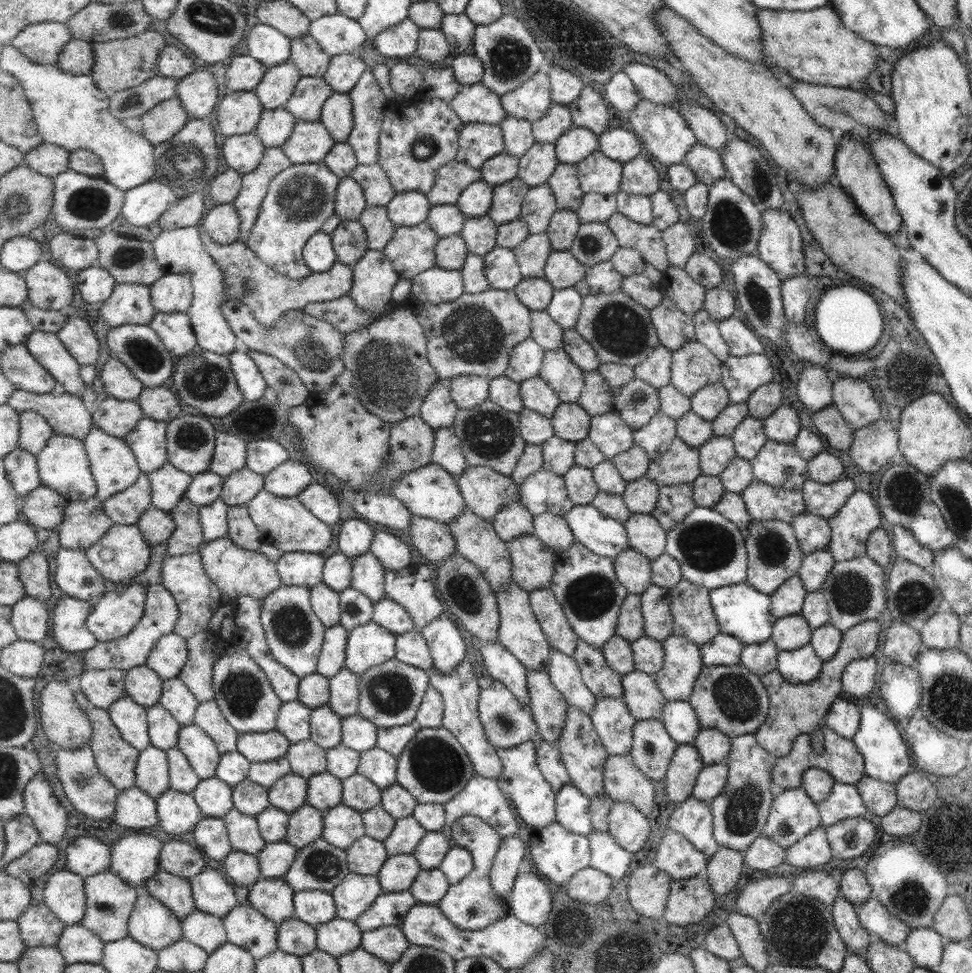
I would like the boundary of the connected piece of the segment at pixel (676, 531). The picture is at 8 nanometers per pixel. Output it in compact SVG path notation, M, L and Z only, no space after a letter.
M698 507L680 525L668 531L666 552L681 564L684 577L697 586L716 589L720 586L736 585L746 581L746 554L743 547L743 531L726 519L720 512L709 507Z

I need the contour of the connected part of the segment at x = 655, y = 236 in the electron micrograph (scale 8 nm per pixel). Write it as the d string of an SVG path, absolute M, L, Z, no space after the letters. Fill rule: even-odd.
M620 212L615 213L607 223L618 238L620 246L640 250L647 264L651 263L662 271L672 265L664 241L664 232L658 230L655 225L635 222Z

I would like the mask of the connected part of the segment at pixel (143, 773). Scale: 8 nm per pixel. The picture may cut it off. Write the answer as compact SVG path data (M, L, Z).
M150 744L148 748L140 751L136 786L155 799L170 788L170 762L166 750Z

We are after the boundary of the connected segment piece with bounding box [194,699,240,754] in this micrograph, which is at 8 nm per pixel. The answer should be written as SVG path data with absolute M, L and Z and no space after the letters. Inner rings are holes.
M215 699L200 703L194 724L213 738L221 754L238 750L240 732L227 720Z

